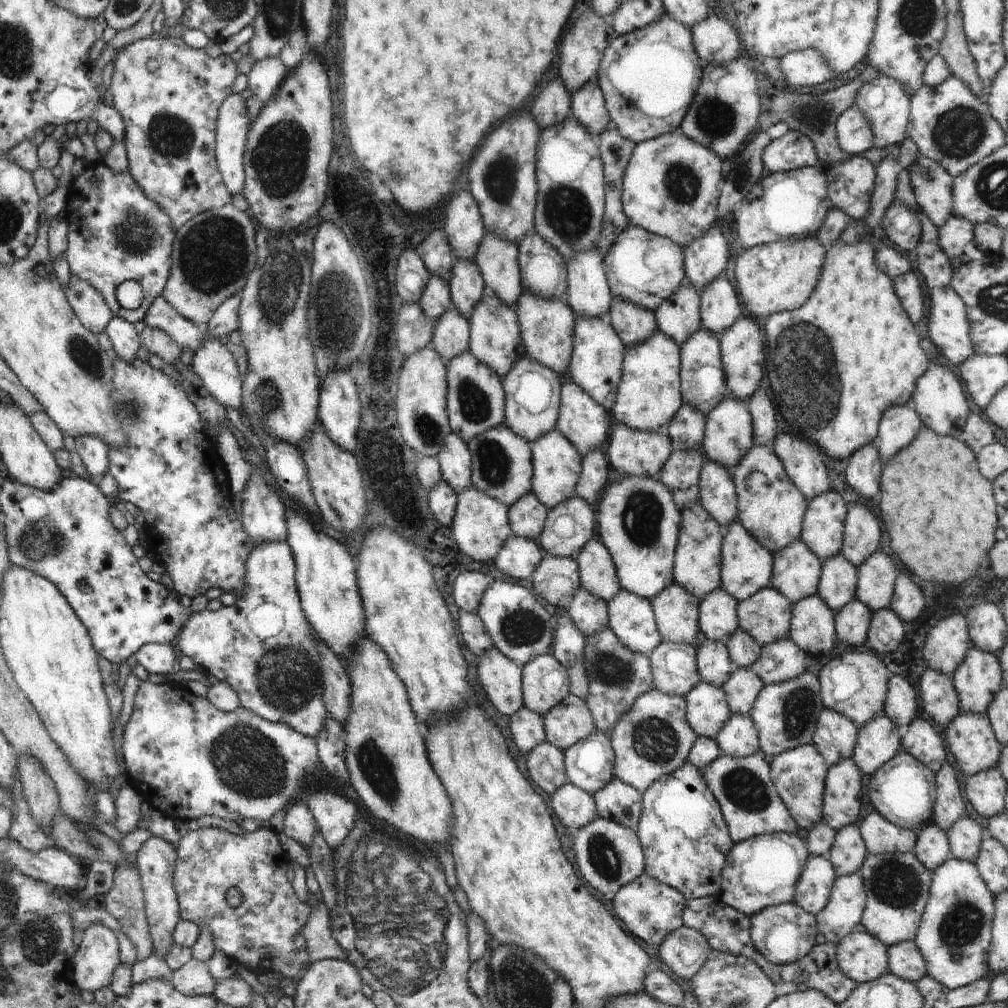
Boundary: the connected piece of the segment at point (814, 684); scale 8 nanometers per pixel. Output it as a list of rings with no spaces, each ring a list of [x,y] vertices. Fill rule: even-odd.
[[[806,670],[784,683],[762,685],[749,717],[756,730],[759,752],[766,759],[776,757],[787,749],[811,744],[818,714],[824,708],[819,695],[818,678]]]

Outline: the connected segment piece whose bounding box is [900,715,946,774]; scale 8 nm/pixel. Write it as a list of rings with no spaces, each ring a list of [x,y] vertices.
[[[918,715],[907,725],[905,735],[900,738],[900,746],[933,774],[946,761],[943,740],[925,720],[920,720]]]

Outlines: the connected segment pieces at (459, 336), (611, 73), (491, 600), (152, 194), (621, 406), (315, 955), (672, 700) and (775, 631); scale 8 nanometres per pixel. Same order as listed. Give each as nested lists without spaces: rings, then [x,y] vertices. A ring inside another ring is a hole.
[[[449,307],[432,325],[432,337],[429,346],[439,355],[443,364],[468,350],[468,320],[462,317],[456,308]]]
[[[665,10],[659,17],[659,20],[645,25],[643,28],[616,36],[609,43],[609,46],[605,47],[595,76],[599,90],[603,95],[604,105],[607,108],[607,114],[609,114],[608,119],[611,121],[611,125],[617,126],[617,122],[615,122],[617,120],[617,116],[615,116],[615,104],[619,100],[631,102],[631,108],[637,108],[645,118],[669,118],[669,124],[667,126],[659,126],[657,120],[655,120],[655,126],[653,126],[653,120],[647,122],[643,118],[643,124],[631,126],[629,132],[621,130],[625,126],[617,126],[617,134],[623,139],[637,144],[677,131],[690,105],[691,99],[697,90],[698,82],[702,78],[702,66],[703,64],[701,64],[693,48],[690,30],[686,26],[679,24],[675,19],[672,19],[666,14]]]
[[[492,580],[485,589],[475,609],[475,614],[481,619],[492,646],[519,668],[536,656],[550,654],[553,633],[552,617],[547,614],[537,599],[529,594],[529,590],[519,586],[517,581]]]
[[[153,35],[119,48],[112,60],[114,69],[107,85],[106,99],[122,118],[122,143],[128,162],[127,169],[143,194],[168,214],[174,232],[196,214],[231,203],[231,195],[220,177],[214,155],[216,114],[238,75],[235,59],[229,57],[218,55],[211,58],[203,49],[192,49],[185,45],[181,37],[164,39]],[[147,60],[157,60],[158,66],[153,72],[145,69]]]
[[[657,330],[642,343],[625,348],[615,402],[609,409],[612,422],[636,431],[654,433],[659,429],[665,432],[668,422],[682,405],[679,365],[679,347]]]
[[[316,895],[320,901],[315,905],[308,905],[310,908],[309,914],[307,915],[305,924],[301,927],[303,938],[305,939],[305,946],[307,951],[307,962],[314,963],[321,959],[345,959],[345,953],[343,949],[333,940],[330,933],[329,914],[326,904],[323,902],[321,896]]]
[[[655,687],[637,697],[608,734],[614,754],[613,778],[640,793],[687,763],[689,751],[697,738],[687,724],[683,699],[661,693]]]
[[[770,586],[738,602],[738,628],[760,647],[785,639],[790,629],[790,602]]]

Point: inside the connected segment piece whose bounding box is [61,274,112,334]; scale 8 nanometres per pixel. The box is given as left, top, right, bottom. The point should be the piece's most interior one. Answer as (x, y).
(91, 310)

